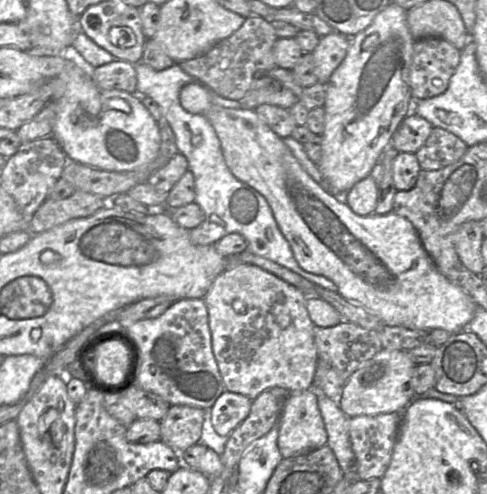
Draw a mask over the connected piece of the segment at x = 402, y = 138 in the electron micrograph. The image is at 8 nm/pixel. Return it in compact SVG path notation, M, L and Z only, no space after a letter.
M410 112L398 126L390 145L398 152L415 154L425 144L432 128L427 120Z

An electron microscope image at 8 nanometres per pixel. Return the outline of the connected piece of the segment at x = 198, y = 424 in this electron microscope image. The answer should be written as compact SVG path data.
M187 405L170 406L159 421L161 441L177 452L197 444L202 433L204 410Z

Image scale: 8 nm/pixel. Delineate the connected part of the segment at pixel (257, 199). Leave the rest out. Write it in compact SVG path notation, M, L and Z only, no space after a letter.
M140 62L135 65L135 69L137 75L136 94L152 98L160 106L163 117L167 119L175 134L178 151L187 158L189 170L193 173L195 178L195 203L203 210L205 219L198 227L190 230L191 242L196 245L215 245L224 236L230 233L239 233L244 236L248 242L247 251L284 266L326 290L337 292L337 286L334 282L324 276L307 272L299 266L293 255L290 244L277 225L267 200L256 189L238 180L230 171L222 152L220 140L210 121L205 116L192 114L182 107L180 103L181 89L189 83L199 83L198 80L187 74L179 63L175 63L165 70L156 71Z

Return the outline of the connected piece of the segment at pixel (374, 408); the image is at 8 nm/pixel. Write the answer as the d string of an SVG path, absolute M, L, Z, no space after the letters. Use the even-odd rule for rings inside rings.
M382 349L358 368L345 382L338 405L347 417L402 412L415 394L411 378L415 365L407 351Z

